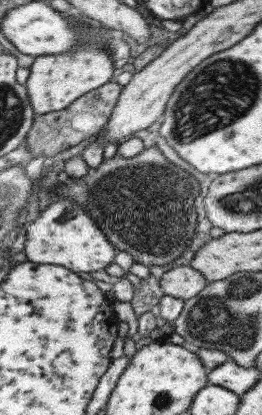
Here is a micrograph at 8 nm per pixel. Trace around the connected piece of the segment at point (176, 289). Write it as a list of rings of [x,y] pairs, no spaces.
[[[183,265],[167,269],[158,283],[164,295],[189,300],[200,290],[203,290],[208,282],[197,270],[193,270],[189,265]]]

